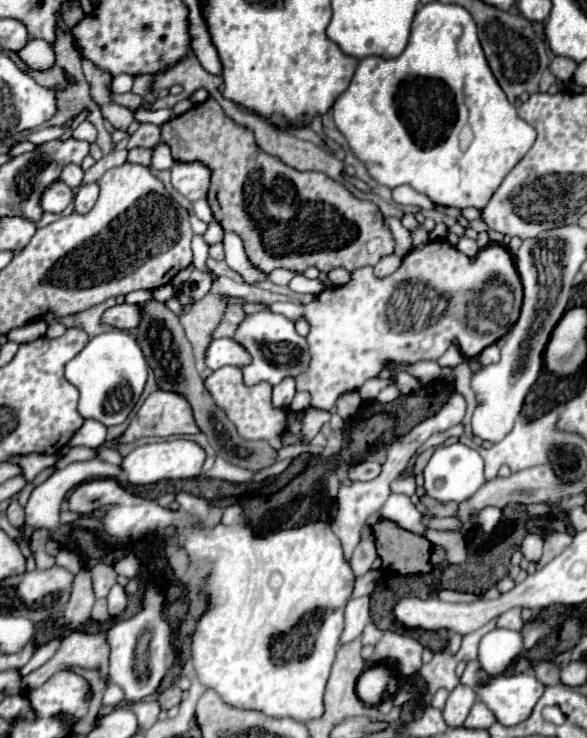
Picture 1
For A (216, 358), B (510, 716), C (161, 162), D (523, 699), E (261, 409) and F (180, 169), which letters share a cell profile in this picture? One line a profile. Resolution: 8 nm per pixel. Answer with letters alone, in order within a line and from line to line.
A
B D
C
E
F

